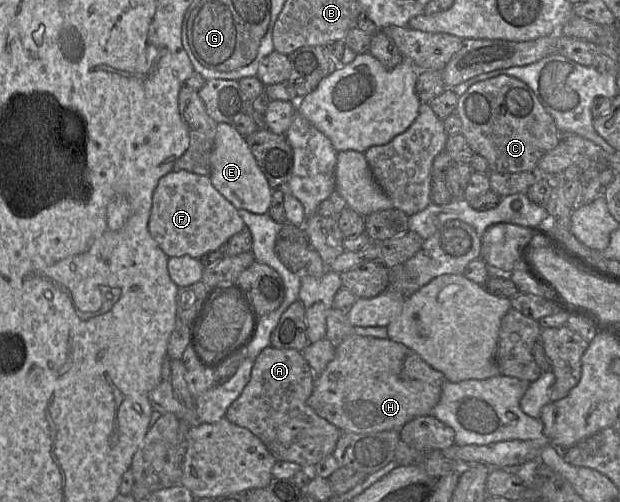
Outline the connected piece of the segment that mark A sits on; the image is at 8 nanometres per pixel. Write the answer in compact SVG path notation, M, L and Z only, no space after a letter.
M269 346L256 357L249 382L228 407L225 418L250 430L277 461L313 468L317 462L333 454L340 436L340 430L317 415L307 403L315 377L302 352Z

